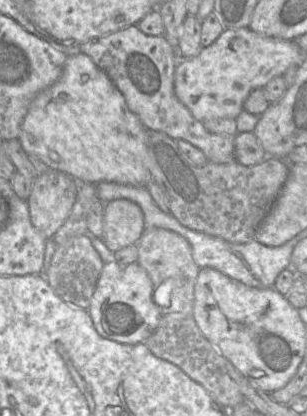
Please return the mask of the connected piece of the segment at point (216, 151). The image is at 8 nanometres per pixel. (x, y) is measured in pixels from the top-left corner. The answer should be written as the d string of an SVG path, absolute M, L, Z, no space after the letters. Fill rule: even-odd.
M137 25L92 39L79 46L103 70L123 94L128 108L138 116L146 129L167 134L174 140L183 139L199 148L209 162L217 164L237 161L234 155L235 135L212 134L196 120L174 92L174 74L179 61L178 51L164 36L144 34Z

